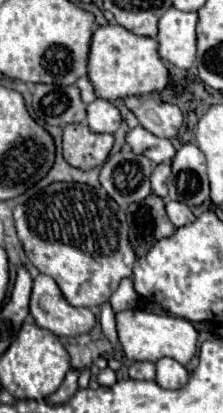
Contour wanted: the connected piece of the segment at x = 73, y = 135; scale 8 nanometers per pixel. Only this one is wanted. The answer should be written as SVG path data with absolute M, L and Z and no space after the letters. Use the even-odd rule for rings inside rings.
M67 124L63 130L63 156L79 170L103 166L111 146L113 134L95 134L87 124Z

